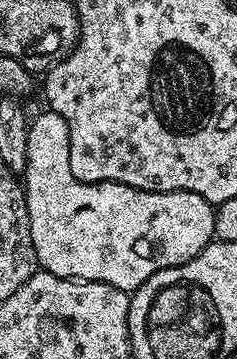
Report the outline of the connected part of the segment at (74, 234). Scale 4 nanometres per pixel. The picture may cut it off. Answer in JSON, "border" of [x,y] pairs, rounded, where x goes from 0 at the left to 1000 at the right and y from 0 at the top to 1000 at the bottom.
{"border":[[[186,309],[122,340],[122,373],[114,376],[114,465],[97,485],[97,513],[105,518],[105,552],[114,554],[114,588],[131,610],[131,677],[148,677],[148,710],[156,735],[186,758],[253,772],[300,772],[312,783],[414,783],[451,788],[468,799],[502,799],[532,811],[557,811],[599,794],[637,766],[654,766],[675,749],[738,744],[823,721],[840,699],[857,699],[903,669],[907,599],[903,574],[882,568],[873,554],[857,554],[819,538],[789,532],[722,532],[717,538],[641,538],[574,526],[549,515],[506,515],[481,504],[422,504],[405,515],[363,515],[333,499],[300,487],[300,443],[291,440],[291,362],[274,357],[274,337],[253,320],[219,309]]]}

